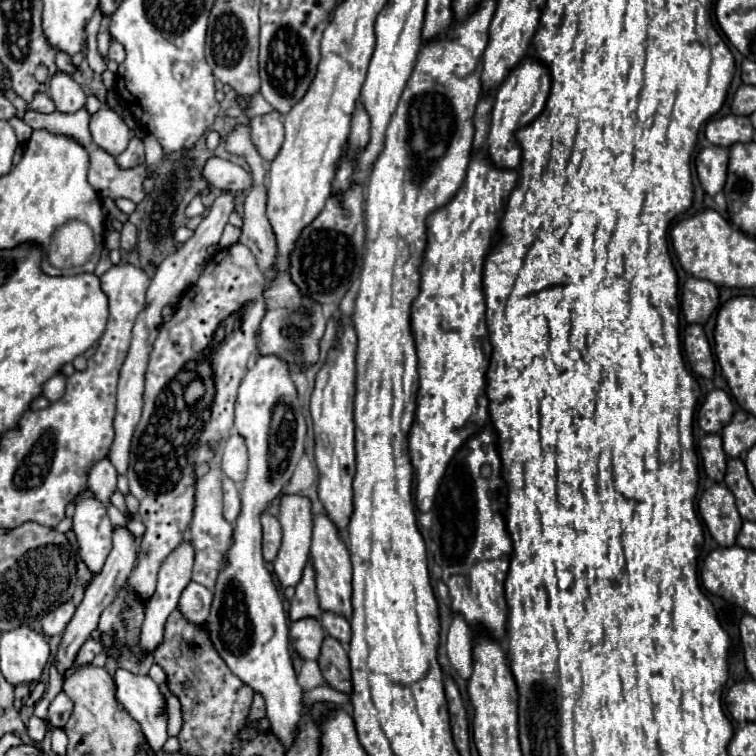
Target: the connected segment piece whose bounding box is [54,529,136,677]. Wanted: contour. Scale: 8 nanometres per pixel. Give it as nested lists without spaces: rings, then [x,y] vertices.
[[[114,529],[114,547],[112,547],[112,553],[108,555],[106,559],[106,565],[104,569],[94,575],[90,587],[86,589],[86,595],[82,599],[82,603],[78,605],[72,621],[66,625],[64,633],[62,633],[62,641],[58,645],[58,651],[54,655],[56,659],[56,665],[58,665],[58,673],[64,677],[66,671],[72,667],[72,661],[76,659],[76,653],[80,651],[80,645],[84,645],[84,641],[96,631],[96,625],[100,621],[100,613],[112,603],[112,597],[116,597],[116,589],[122,589],[128,575],[132,573],[134,569],[134,563],[136,563],[136,549],[134,549],[134,537],[126,531],[126,529]]]

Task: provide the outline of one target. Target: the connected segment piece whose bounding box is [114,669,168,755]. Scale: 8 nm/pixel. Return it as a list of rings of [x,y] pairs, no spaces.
[[[116,669],[114,673],[114,683],[116,683],[116,699],[122,703],[122,707],[132,715],[132,719],[136,719],[148,739],[150,749],[158,755],[164,747],[164,743],[168,741],[168,705],[166,705],[166,697],[160,693],[158,685],[148,677],[148,675],[132,675],[124,669]]]

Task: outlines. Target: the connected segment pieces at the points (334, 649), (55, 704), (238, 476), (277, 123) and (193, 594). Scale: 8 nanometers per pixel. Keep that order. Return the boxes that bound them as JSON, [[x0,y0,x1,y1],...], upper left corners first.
[[318,635,352,693],[48,693,74,727],[222,435,248,483],[252,111,284,163],[178,583,212,625]]

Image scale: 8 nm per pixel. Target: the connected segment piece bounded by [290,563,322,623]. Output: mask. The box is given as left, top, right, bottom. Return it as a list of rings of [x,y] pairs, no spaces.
[[[308,563],[302,575],[302,581],[296,585],[296,595],[290,603],[290,621],[300,621],[304,617],[320,617],[322,609],[318,603],[318,595],[314,589],[314,571],[312,565]]]

